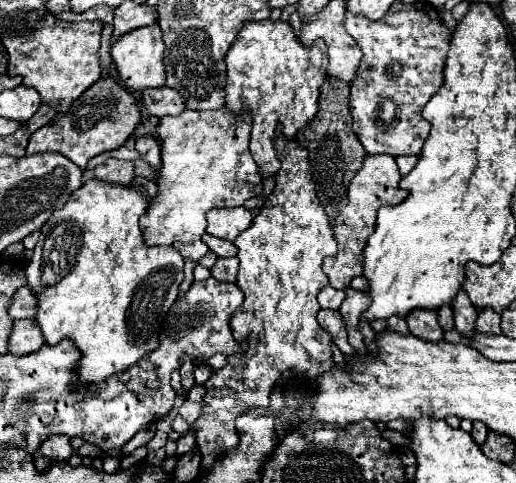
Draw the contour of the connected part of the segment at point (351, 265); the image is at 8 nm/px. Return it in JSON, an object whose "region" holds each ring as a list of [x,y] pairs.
{"region":[[[367,155],[363,161],[363,167],[355,173],[351,179],[351,185],[347,189],[347,205],[335,219],[335,235],[339,243],[339,251],[333,257],[327,257],[323,263],[323,271],[329,277],[329,283],[335,289],[347,289],[351,285],[351,279],[357,275],[363,275],[361,261],[363,261],[363,249],[367,245],[369,235],[375,231],[375,219],[377,209],[387,205],[399,205],[409,195],[405,189],[399,187],[401,173],[393,157],[389,155]]]}

